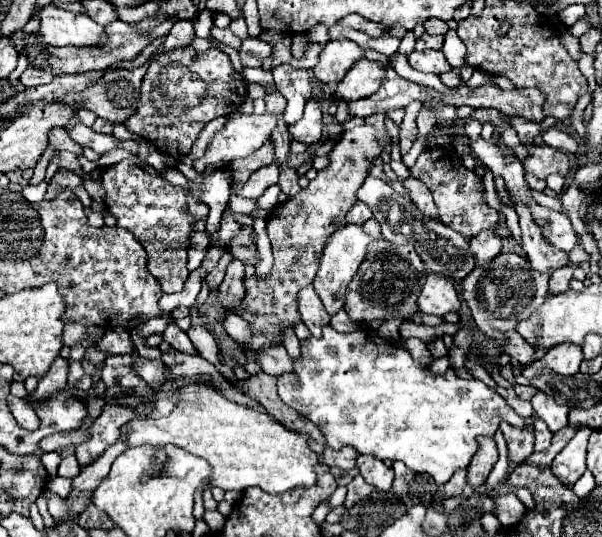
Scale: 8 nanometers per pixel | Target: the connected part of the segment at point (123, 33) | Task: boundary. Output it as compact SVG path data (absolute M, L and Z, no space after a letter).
M167 19L165 23L157 25L149 37L141 37L137 27L131 23L123 23L123 21L113 21L105 27L105 35L107 35L107 43L101 47L53 47L53 45L45 45L45 59L47 65L59 73L85 73L85 71L93 71L93 69L105 69L111 67L117 61L131 61L145 45L149 45L153 39L163 37L165 33L169 33L169 29L173 27L175 19Z

